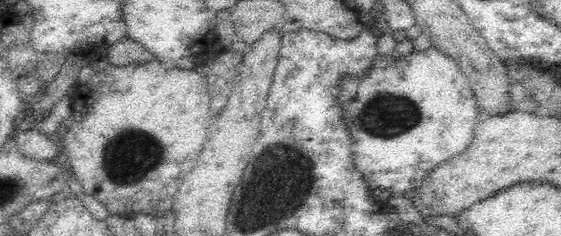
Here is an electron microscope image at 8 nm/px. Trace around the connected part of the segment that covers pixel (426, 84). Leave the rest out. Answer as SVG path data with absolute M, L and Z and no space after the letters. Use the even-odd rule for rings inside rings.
M434 46L426 51L413 51L410 55L401 58L398 61L392 60L391 56L377 56L372 64L371 70L363 78L344 78L341 81L341 90L339 93L339 101L343 107L343 118L345 124L350 128L352 159L368 185L377 191L380 195L394 194L411 194L414 189L420 187L426 179L426 175L440 163L456 157L458 153L462 153L474 137L474 125L478 123L478 114L475 94L470 85L468 85L467 77L464 77L463 71L458 67L456 61L448 58Z

